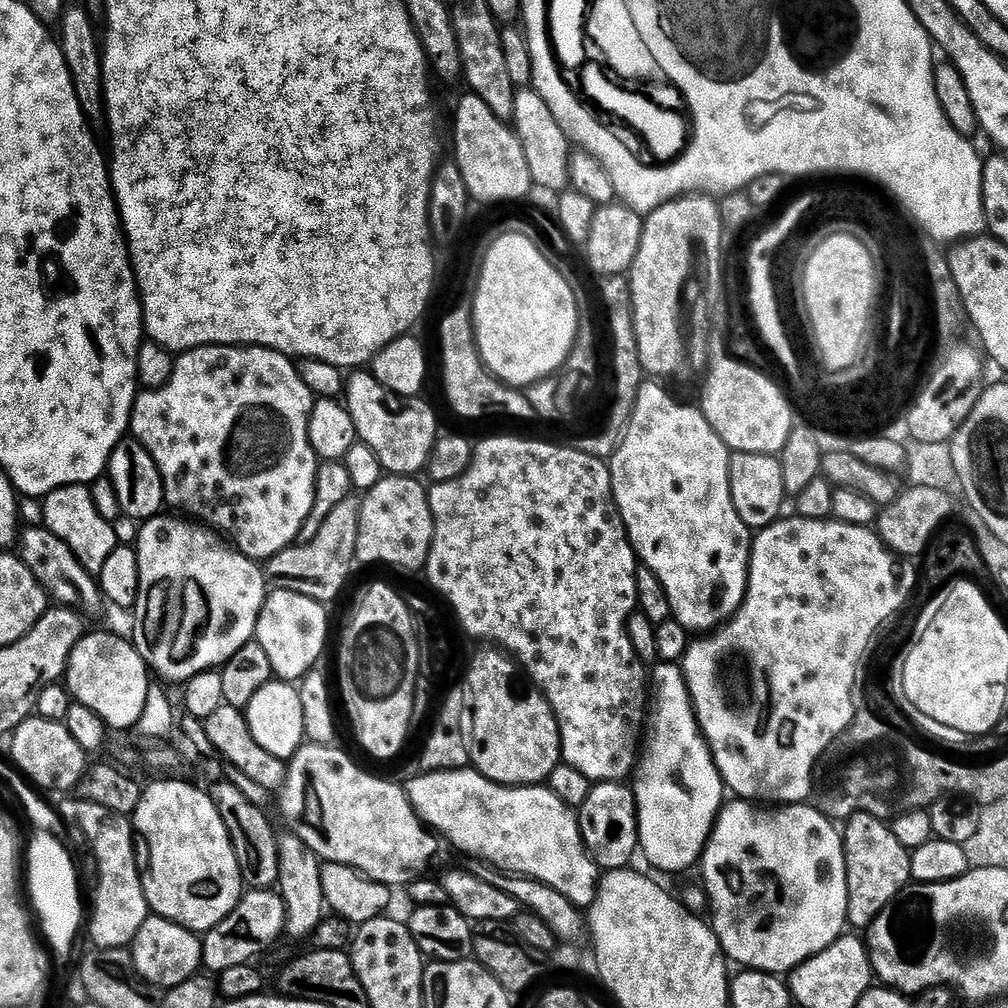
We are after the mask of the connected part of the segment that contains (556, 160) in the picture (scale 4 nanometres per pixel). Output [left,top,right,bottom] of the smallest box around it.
[511,86,570,194]

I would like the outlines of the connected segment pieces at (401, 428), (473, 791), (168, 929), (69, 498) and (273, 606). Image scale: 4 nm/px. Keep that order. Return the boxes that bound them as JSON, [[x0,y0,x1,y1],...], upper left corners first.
[[346,370,438,477],[406,766,602,910],[130,914,204,990],[43,486,118,574],[254,592,328,682]]

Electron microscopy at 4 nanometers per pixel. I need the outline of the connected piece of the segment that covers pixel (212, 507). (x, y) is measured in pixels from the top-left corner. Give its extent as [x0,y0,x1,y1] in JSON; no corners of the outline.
[130,350,318,562]

